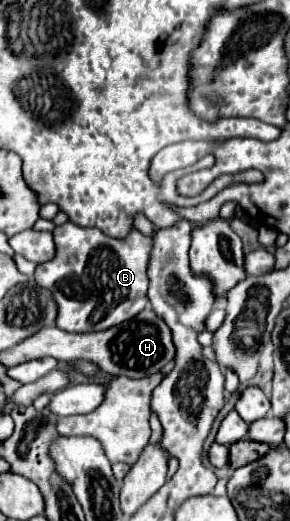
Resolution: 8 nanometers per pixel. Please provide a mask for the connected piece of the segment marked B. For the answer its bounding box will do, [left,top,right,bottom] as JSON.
[35,223,151,333]

